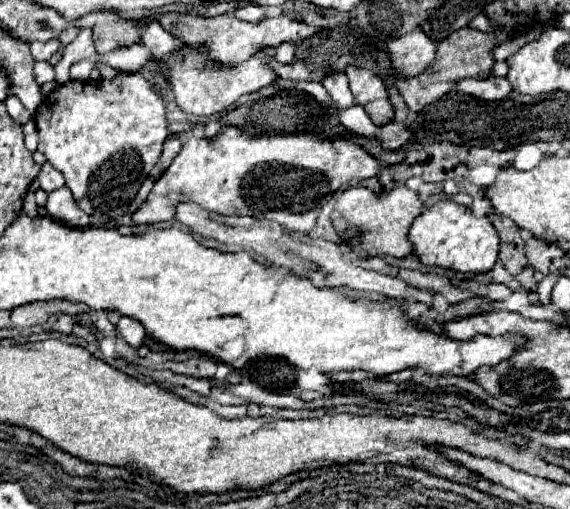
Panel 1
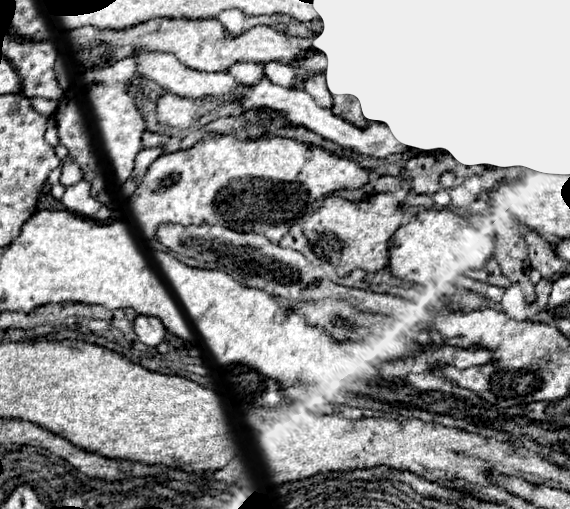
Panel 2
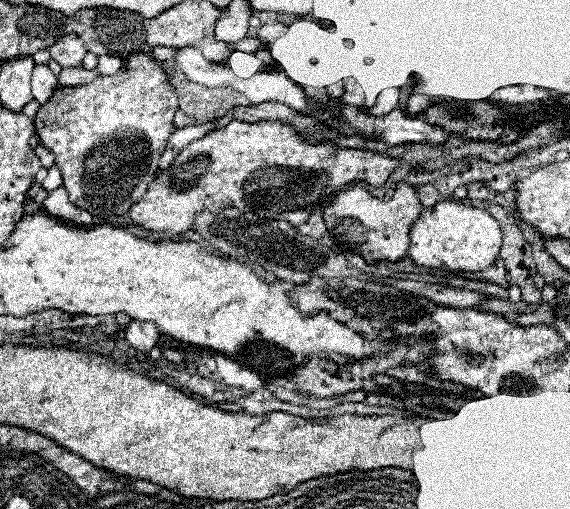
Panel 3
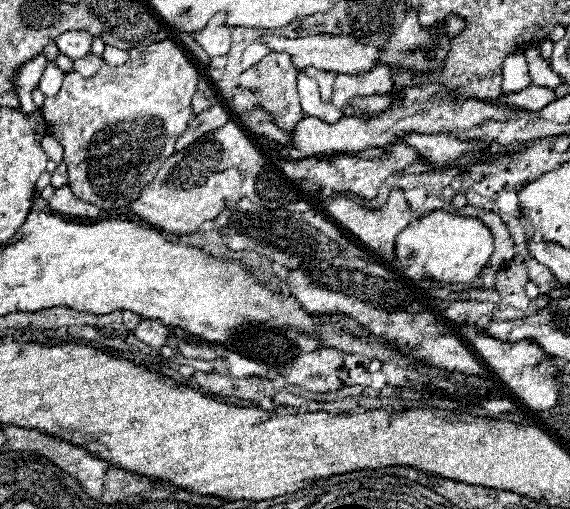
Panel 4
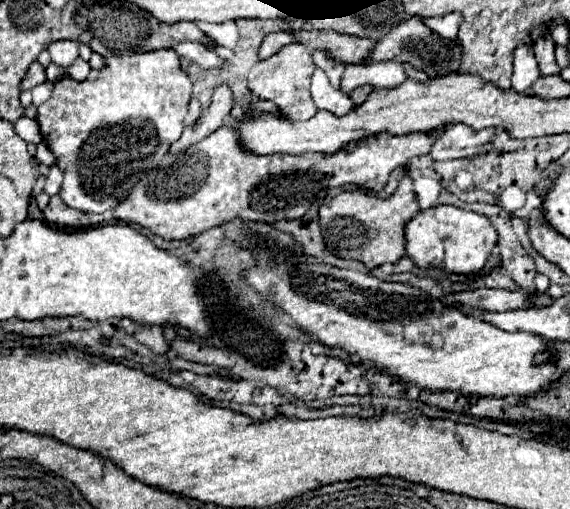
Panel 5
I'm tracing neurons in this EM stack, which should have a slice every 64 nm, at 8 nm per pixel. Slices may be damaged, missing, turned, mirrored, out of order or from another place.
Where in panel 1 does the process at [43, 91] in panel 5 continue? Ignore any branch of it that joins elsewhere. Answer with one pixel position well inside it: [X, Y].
[44, 73]

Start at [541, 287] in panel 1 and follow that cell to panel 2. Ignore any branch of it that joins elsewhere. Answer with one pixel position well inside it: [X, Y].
[543, 289]

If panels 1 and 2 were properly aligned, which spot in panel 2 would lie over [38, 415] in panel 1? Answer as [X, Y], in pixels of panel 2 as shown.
[50, 412]

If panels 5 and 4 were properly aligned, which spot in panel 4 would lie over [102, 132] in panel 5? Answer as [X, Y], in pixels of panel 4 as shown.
[111, 124]

